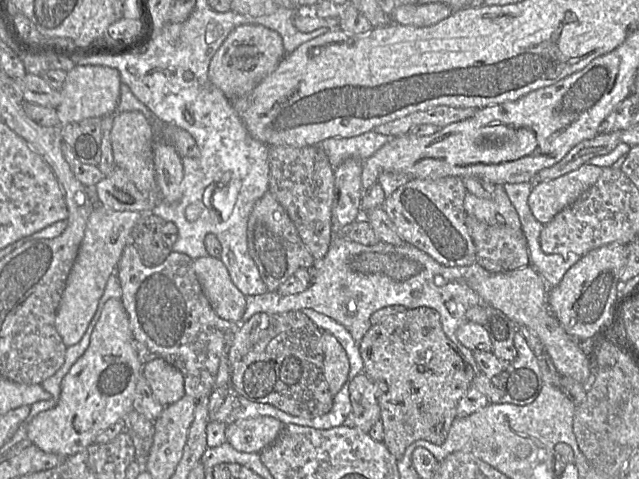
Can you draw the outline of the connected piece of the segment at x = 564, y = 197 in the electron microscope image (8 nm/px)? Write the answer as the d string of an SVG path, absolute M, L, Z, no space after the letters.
M585 163L556 179L533 184L528 197L532 214L541 224L547 224L593 186L601 173L601 167Z

